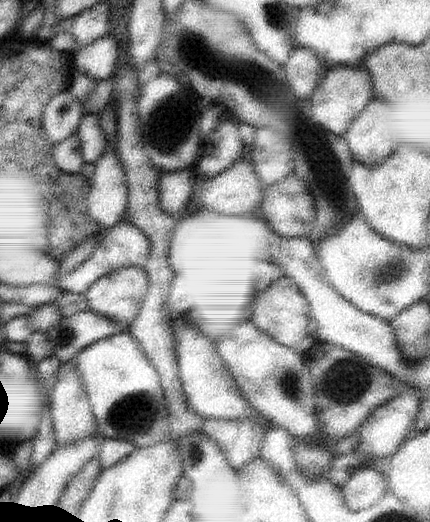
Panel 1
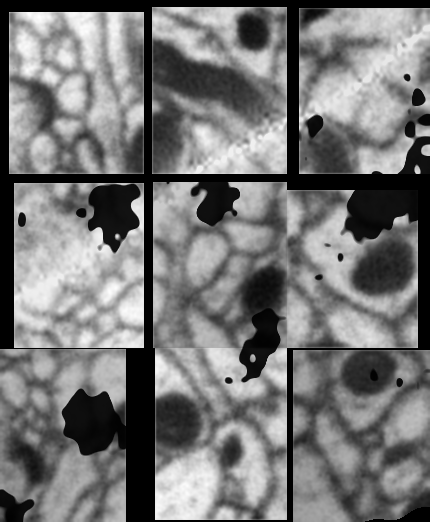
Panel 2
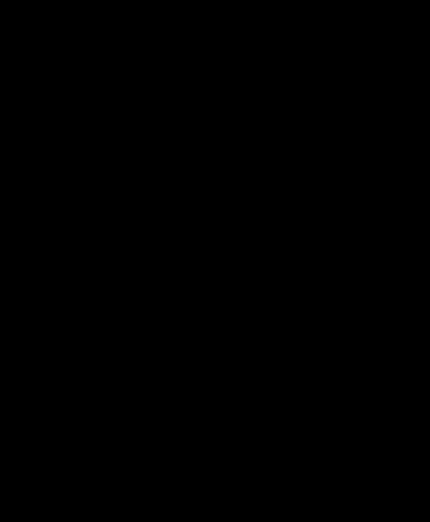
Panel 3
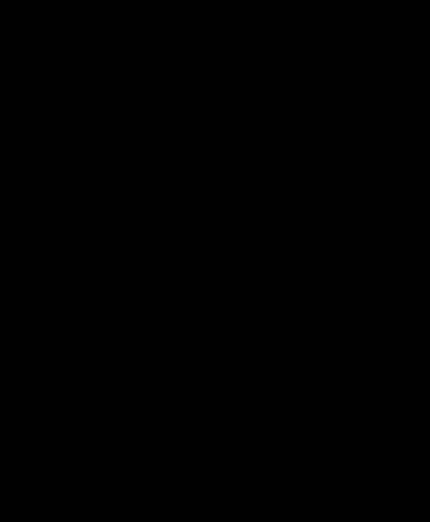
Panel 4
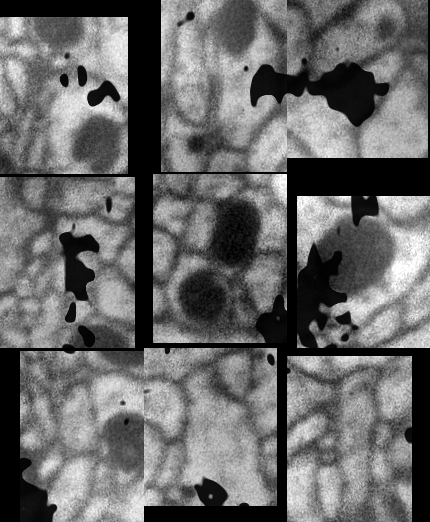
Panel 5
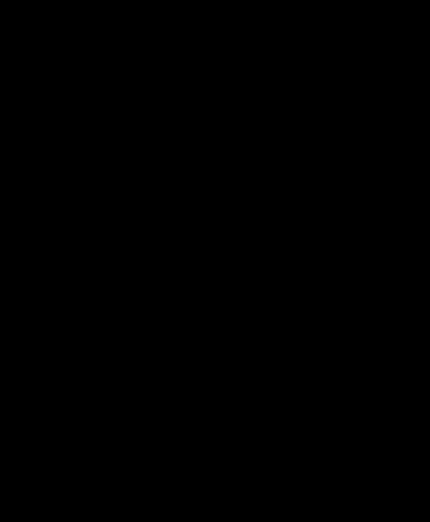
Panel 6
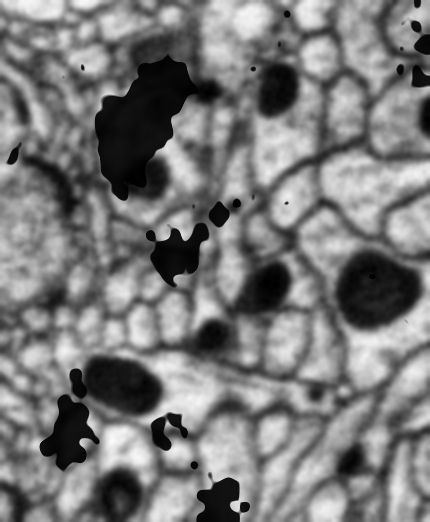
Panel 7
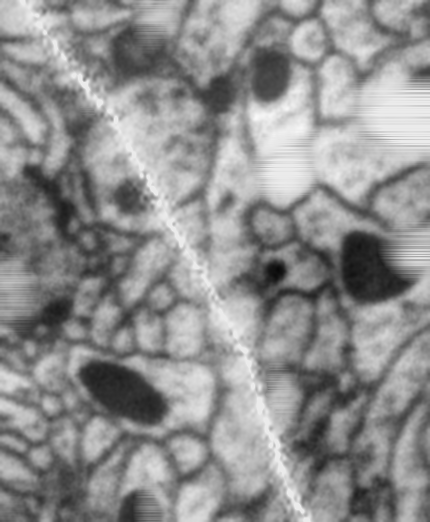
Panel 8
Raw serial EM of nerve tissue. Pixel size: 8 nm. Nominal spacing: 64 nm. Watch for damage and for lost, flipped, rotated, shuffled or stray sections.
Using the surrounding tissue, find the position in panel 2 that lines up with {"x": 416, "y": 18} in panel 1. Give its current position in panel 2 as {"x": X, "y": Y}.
{"x": 396, "y": 20}

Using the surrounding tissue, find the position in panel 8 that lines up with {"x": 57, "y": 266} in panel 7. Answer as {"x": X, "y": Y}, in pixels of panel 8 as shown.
{"x": 61, "y": 282}

